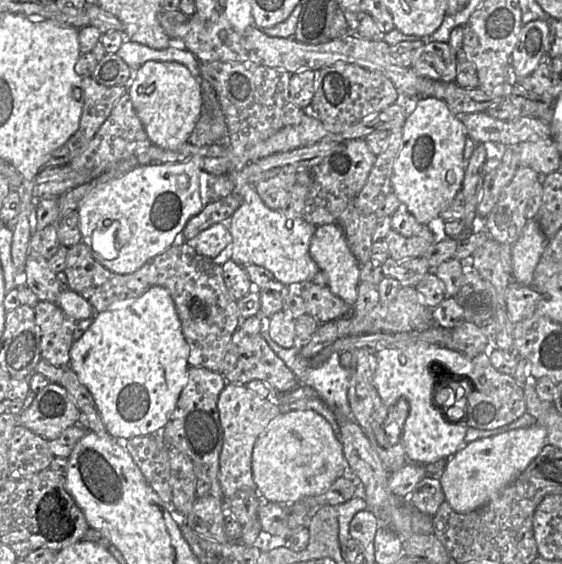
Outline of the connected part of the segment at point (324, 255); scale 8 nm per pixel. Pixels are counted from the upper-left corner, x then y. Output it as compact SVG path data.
M338 224L317 226L309 252L328 279L327 286L336 296L354 307L358 298L360 265Z

